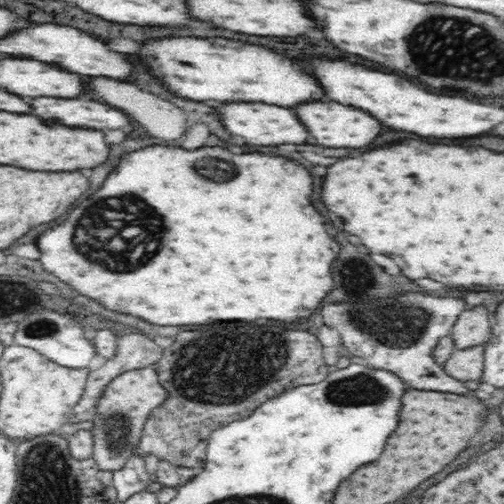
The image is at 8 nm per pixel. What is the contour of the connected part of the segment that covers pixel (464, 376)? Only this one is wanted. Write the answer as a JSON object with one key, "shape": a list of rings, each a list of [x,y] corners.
{"shape":[[[486,343],[470,348],[457,349],[448,358],[444,367],[453,380],[458,379],[463,383],[468,382],[468,380],[480,382],[482,374],[484,374],[484,352],[486,352]]]}

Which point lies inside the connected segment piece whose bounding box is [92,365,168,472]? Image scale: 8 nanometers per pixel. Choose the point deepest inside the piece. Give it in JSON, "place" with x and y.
{"place":[124,406]}

